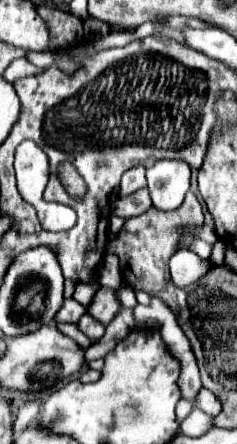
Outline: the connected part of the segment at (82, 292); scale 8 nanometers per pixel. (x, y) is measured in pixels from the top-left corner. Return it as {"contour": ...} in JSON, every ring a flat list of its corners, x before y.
{"contour":[[77,284,73,298,75,298,79,304,87,306,87,304,89,304,89,300,91,300,91,296,95,294,95,290,97,290,97,284,95,284,95,286,91,286,91,288,89,288,89,286,85,286,85,284]]}

